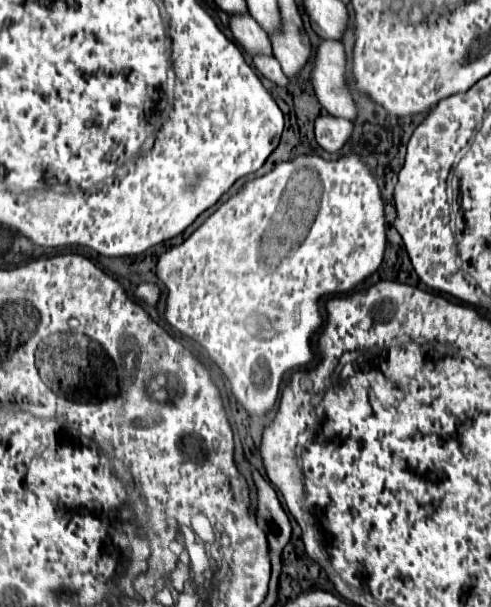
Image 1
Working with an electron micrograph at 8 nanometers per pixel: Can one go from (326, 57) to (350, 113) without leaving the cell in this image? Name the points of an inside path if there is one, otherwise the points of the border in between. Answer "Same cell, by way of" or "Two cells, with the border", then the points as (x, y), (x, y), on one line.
Same cell, by way of (323, 90)

